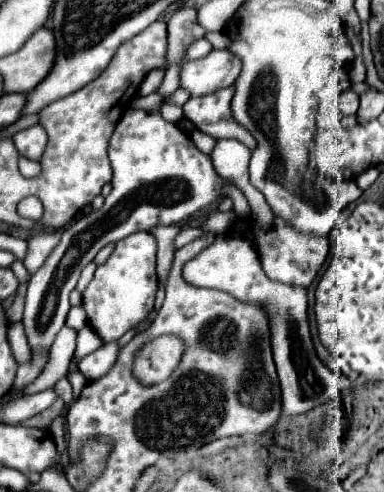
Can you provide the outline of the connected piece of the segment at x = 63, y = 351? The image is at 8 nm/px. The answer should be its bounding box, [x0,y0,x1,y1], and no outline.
[23,325,77,395]

